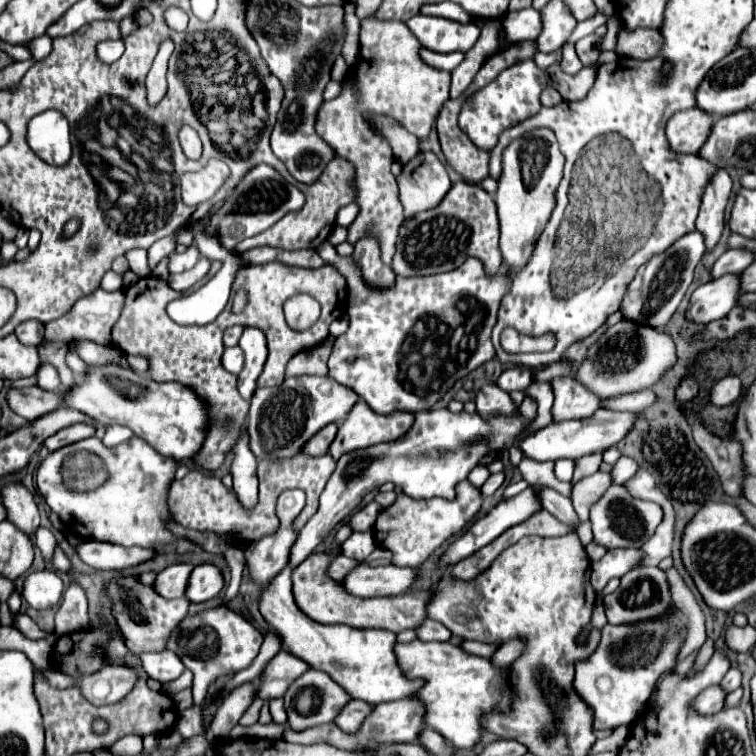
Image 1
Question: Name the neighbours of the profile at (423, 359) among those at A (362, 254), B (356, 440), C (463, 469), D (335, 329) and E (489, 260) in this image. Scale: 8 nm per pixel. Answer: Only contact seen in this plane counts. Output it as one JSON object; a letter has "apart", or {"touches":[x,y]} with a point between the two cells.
{"A":{"touches":[365,280]},"B":{"touches":[382,413]},"C":{"touches":[423,410]},"D":{"touches":[347,327]},"E":{"touches":[455,267]}}

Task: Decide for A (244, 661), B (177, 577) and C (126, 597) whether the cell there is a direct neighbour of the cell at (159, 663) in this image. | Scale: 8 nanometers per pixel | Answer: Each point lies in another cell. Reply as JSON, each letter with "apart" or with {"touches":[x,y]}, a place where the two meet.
{"A":{"touches":[177,657]},"B":"apart","C":{"touches":[150,651]}}

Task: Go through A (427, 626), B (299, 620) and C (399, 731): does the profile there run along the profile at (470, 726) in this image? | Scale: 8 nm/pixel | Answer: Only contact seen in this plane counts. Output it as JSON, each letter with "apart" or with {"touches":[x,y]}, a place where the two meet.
{"A":{"touches":[432,641]},"B":{"touches":[404,673]},"C":{"touches":[423,708]}}

